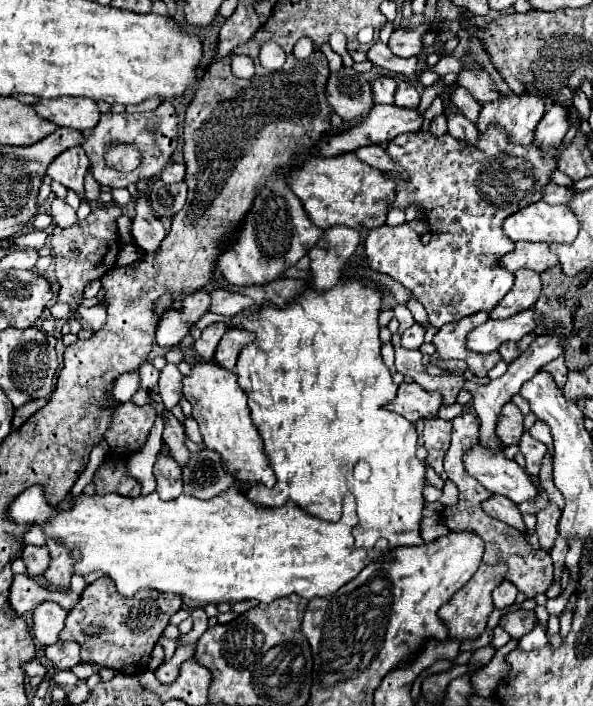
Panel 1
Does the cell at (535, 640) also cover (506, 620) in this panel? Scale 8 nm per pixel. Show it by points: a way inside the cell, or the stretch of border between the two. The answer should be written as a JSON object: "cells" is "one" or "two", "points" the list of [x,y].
{"cells":"two","points":[[519,641],[522,636],[531,632],[537,624],[537,616],[534,609]]}

